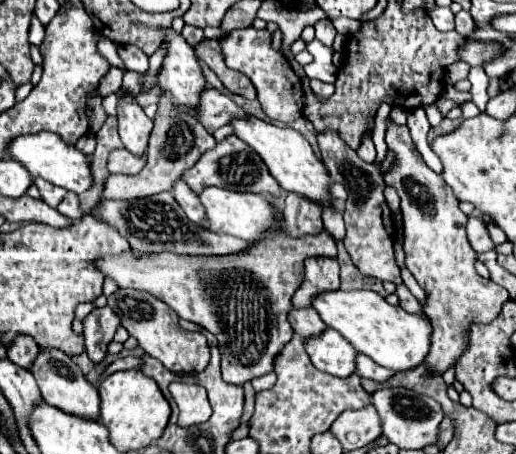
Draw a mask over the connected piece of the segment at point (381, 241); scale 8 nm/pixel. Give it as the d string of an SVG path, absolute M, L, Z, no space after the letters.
M337 131L319 133L317 143L319 143L321 159L329 175L335 181L343 183L345 189L349 191L343 217L345 217L345 227L347 227L345 249L351 255L351 261L363 275L369 275L381 281L393 281L395 285L401 285L403 281L401 281L399 267L393 257L393 217L383 197L385 183L383 183L383 177L379 177L379 169L371 163L361 161L355 151L347 151L347 143L339 137Z

